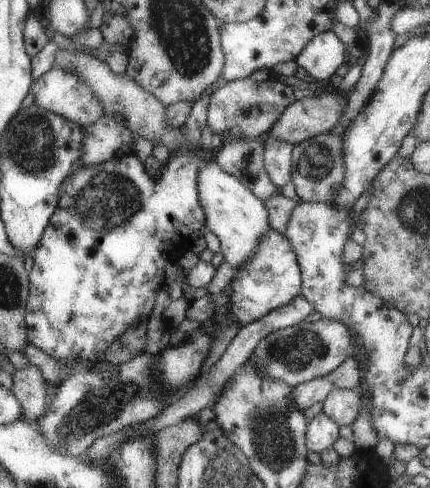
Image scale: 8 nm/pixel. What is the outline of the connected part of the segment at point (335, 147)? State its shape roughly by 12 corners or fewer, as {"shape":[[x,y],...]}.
{"shape":[[336,132],[293,145],[292,182],[302,201],[332,203],[342,184]]}

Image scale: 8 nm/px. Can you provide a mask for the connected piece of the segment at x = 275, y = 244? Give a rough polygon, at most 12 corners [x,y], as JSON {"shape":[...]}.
{"shape":[[270,229],[237,268],[228,308],[240,328],[301,294],[289,237]]}

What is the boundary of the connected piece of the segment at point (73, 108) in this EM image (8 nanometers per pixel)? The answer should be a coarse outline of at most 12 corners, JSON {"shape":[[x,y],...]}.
{"shape":[[56,65],[35,80],[35,103],[86,128],[107,114],[80,73]]}

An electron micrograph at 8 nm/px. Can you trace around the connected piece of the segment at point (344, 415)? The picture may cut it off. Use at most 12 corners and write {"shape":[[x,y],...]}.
{"shape":[[332,389],[323,411],[336,424],[351,425],[361,409],[357,389]]}

